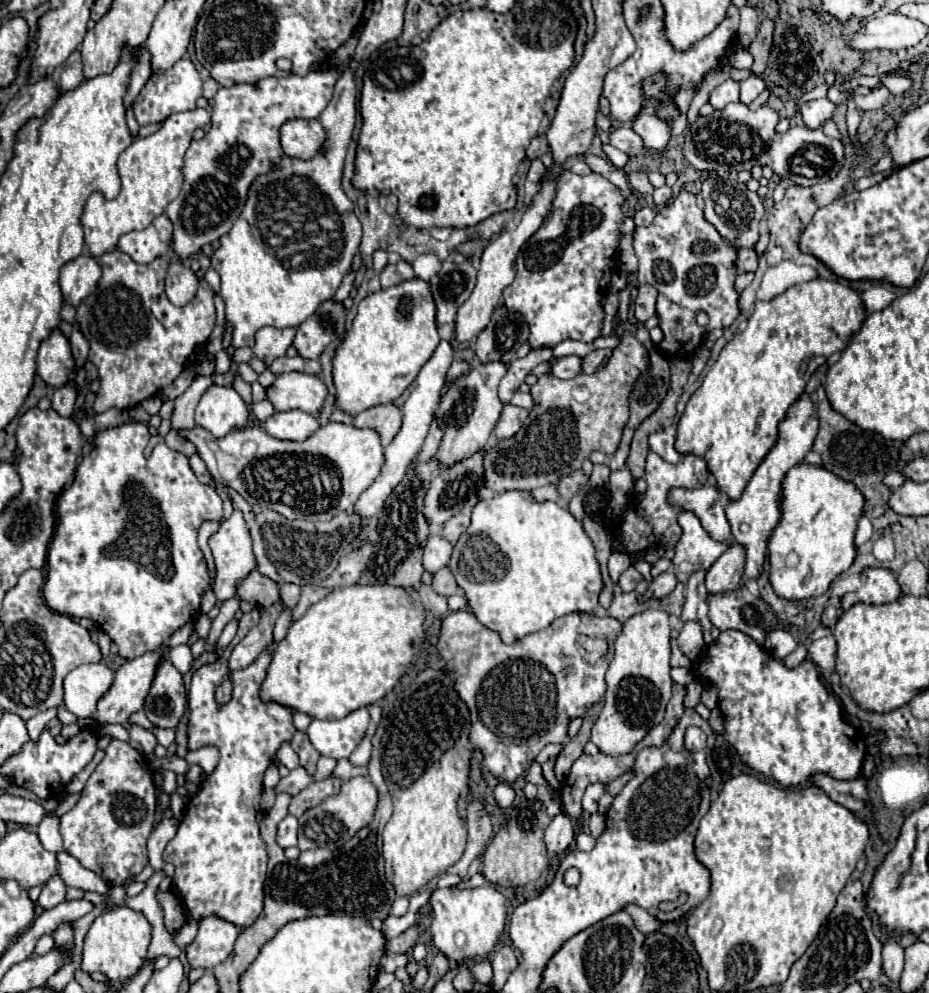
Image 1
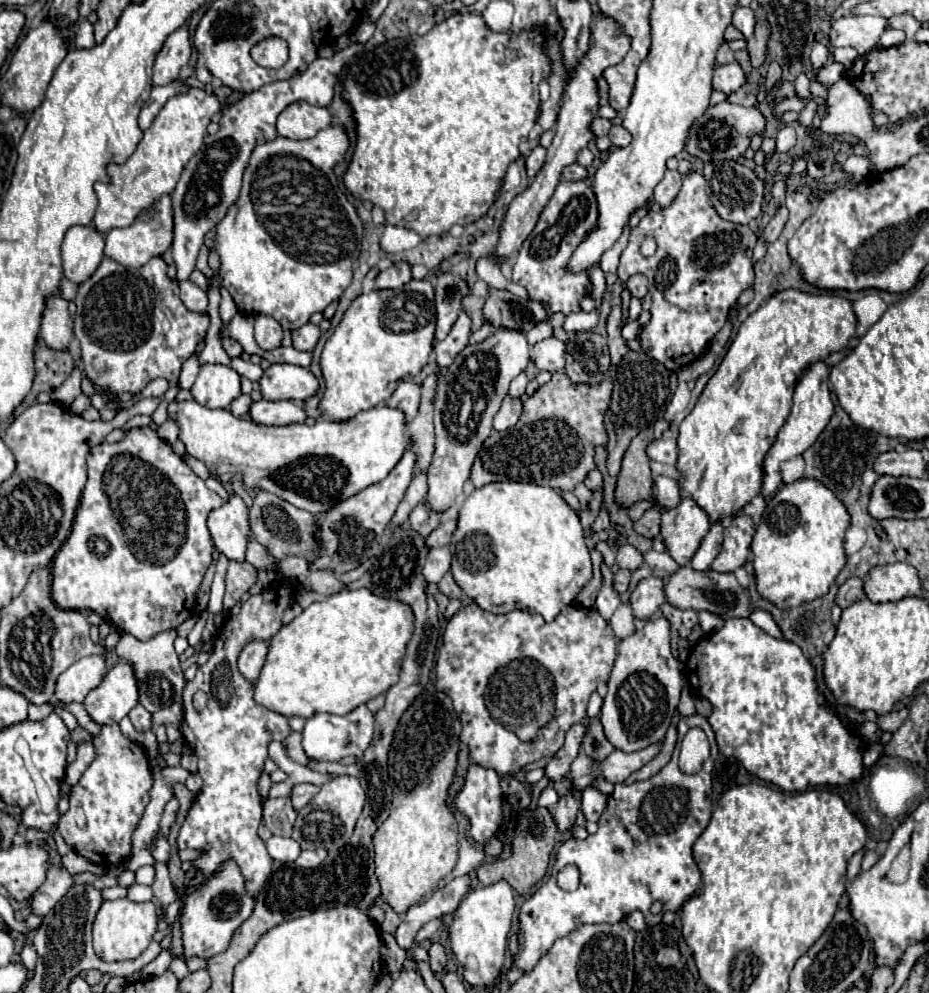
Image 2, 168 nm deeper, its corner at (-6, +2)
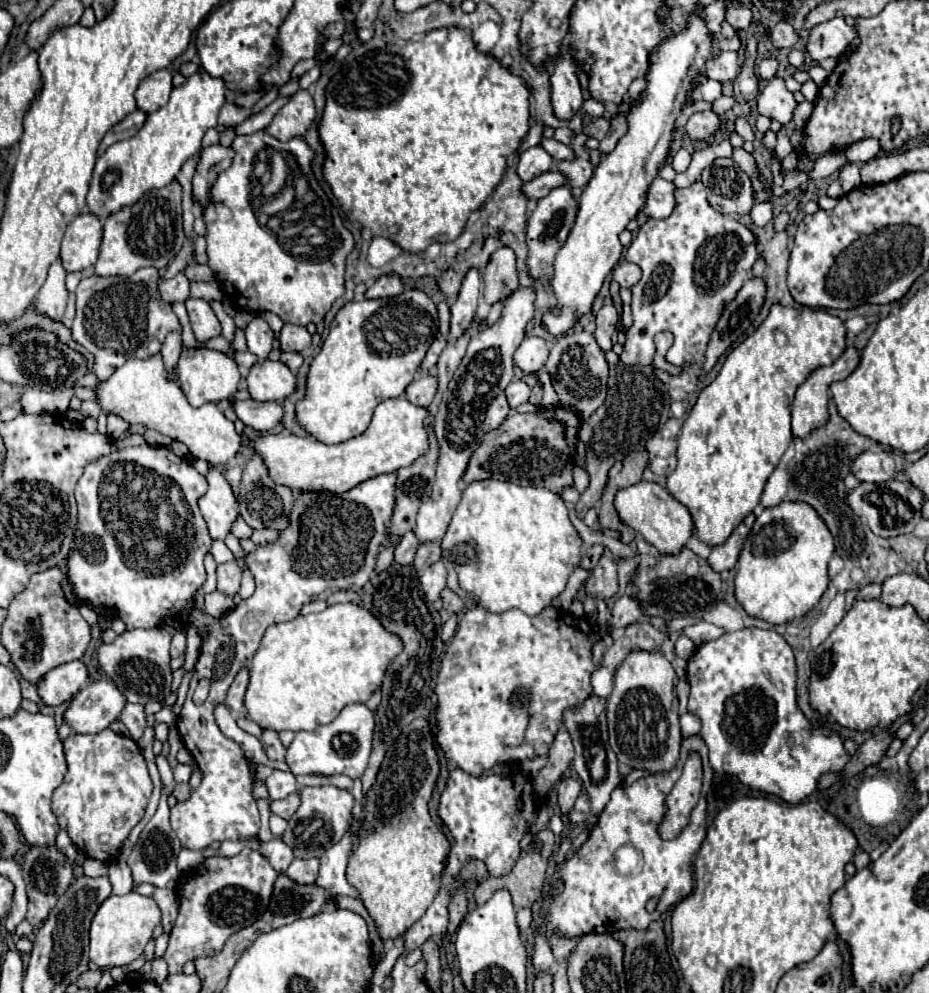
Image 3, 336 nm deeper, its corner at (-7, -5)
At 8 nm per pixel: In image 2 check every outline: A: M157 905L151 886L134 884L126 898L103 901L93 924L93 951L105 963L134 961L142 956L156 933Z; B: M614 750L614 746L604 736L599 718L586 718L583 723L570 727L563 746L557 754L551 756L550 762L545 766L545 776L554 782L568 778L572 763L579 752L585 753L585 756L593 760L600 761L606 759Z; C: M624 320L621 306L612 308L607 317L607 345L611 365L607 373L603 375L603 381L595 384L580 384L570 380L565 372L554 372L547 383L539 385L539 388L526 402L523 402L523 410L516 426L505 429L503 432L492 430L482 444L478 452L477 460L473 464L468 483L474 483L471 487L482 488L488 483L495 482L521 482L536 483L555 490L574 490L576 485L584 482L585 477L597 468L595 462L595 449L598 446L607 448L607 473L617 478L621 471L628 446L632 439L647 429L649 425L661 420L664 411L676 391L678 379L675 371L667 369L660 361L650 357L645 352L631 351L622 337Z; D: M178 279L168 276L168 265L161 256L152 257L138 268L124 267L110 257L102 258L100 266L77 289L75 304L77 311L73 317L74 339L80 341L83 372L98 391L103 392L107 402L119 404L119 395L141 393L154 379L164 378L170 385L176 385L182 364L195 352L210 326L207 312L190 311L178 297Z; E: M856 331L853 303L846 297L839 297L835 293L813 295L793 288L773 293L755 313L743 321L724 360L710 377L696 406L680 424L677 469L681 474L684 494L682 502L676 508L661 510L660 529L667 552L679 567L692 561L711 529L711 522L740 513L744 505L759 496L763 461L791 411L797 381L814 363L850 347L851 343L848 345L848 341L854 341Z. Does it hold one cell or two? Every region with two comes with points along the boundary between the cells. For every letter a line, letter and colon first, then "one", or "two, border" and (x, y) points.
A: two, border (126, 898), (134, 901), (153, 900)
B: two, border (584, 723), (584, 734), (580, 741), (581, 751)
C: two, border (630, 352), (619, 360), (613, 375), (611, 398), (604, 416), (608, 435), (606, 446)
D: one
E: two, border (684, 493), (703, 510), (710, 522)

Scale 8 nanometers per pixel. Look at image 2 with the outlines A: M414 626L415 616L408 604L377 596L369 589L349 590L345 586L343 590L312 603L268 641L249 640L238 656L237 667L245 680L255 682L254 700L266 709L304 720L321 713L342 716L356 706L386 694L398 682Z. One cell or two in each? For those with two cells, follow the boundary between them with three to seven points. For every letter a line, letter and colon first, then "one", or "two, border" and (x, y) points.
A: two, border (268, 641), (267, 654), (256, 682)

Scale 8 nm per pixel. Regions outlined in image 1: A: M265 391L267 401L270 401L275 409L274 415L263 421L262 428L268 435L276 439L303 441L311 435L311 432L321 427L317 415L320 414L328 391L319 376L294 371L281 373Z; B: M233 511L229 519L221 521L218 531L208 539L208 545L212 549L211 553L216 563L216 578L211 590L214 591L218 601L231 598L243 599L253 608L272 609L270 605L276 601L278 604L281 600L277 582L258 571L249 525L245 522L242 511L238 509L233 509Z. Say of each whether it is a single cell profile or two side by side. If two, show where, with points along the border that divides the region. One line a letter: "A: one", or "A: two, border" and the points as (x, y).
A: two, border (275, 411), (297, 408), (316, 416)
B: two, border (257, 568), (250, 570), (235, 584), (234, 597)

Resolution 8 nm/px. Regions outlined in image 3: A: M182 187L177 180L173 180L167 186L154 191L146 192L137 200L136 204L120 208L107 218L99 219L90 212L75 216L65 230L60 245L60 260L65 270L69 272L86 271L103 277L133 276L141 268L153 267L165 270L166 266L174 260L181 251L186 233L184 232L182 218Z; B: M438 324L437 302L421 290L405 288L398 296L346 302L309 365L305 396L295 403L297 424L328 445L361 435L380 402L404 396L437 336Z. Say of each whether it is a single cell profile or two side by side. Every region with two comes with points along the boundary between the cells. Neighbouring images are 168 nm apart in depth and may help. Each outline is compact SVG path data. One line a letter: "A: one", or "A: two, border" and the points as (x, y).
A: two, border (103, 220), (98, 255), (91, 266), (91, 271)
B: one

